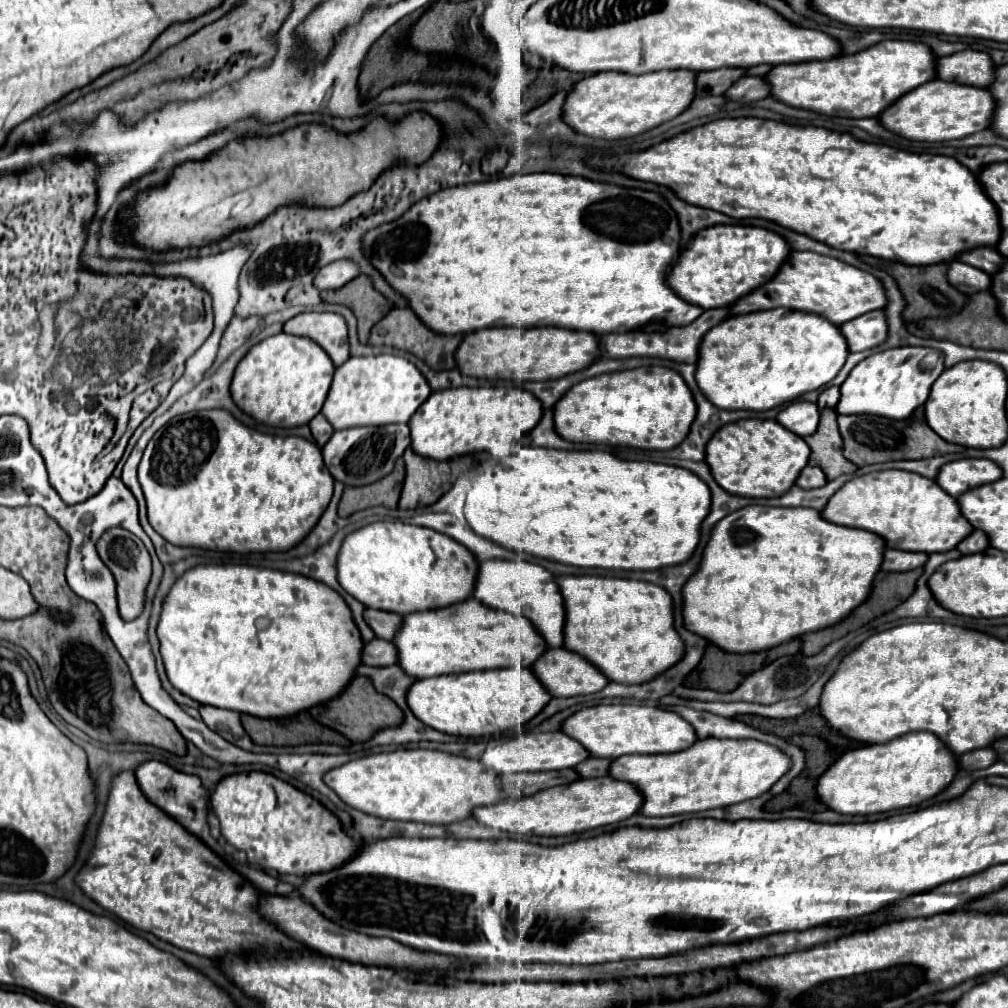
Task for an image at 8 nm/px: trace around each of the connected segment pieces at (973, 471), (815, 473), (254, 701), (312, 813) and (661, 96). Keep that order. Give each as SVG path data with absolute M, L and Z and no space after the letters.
M958 459L940 467L940 475L936 475L936 483L952 497L962 495L968 489L998 481L1002 477L1002 469L990 459Z
M804 467L804 471L800 473L798 481L796 481L798 487L802 489L816 489L816 487L822 487L826 485L826 475L822 473L820 467Z
M196 565L188 569L184 575L176 579L176 583L170 587L162 601L162 611L160 611L160 621L156 627L156 635L160 641L160 655L164 661L166 675L170 683L184 695L192 697L194 701L202 705L212 705L212 707L222 707L222 709L232 709L238 713L248 713L254 717L288 717L296 715L312 705L324 703L332 697L336 697L344 685L354 677L354 669L360 665L360 653L362 653L362 637L358 633L358 627L352 621L352 613L344 599L326 587L324 583L316 583L314 579L296 575L296 573L286 573L286 571L274 571L266 567L252 567L252 565Z
M248 771L222 777L210 791L210 809L220 821L222 837L232 847L244 851L250 865L274 869L280 875L308 875L336 869L358 847L326 807L270 773Z
M656 71L644 75L600 73L574 85L562 105L564 123L592 139L628 139L680 115L694 97L694 71Z

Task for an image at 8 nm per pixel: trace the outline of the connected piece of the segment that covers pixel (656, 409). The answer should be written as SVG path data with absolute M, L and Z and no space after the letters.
M638 367L613 373L602 373L574 385L554 407L554 427L560 437L574 443L626 445L638 449L666 451L674 449L688 435L688 427L696 417L696 401L684 379L668 367Z

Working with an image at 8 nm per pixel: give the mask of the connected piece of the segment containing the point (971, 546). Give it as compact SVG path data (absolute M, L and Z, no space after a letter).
M976 529L976 531L972 531L964 541L960 541L956 549L966 555L966 553L982 553L986 547L988 547L988 537L986 537L986 533Z

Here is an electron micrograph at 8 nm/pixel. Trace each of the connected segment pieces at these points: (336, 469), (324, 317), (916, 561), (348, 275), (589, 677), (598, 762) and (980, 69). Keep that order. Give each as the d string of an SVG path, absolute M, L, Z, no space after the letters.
M404 423L382 425L382 427L350 427L336 431L330 441L322 447L324 463L334 479L344 485L368 485L386 477L394 469L394 461L402 457L410 445L410 429Z
M300 313L284 323L284 331L316 341L330 355L336 367L350 357L348 325L338 313Z
M886 549L882 571L910 571L918 569L926 563L926 553L910 553L910 551L898 551L898 549Z
M342 259L336 263L330 263L328 267L320 269L320 273L314 279L314 285L324 291L324 289L340 289L344 287L344 283L356 279L356 275L360 273L360 267L354 261Z
M562 647L544 651L532 665L532 671L552 697L590 695L608 683L592 663Z
M588 757L584 763L580 763L580 767L574 767L574 769L578 771L580 777L604 777L608 775L608 765L610 765L610 759Z
M958 51L936 61L936 79L956 81L962 85L986 87L992 83L994 63L982 51Z

